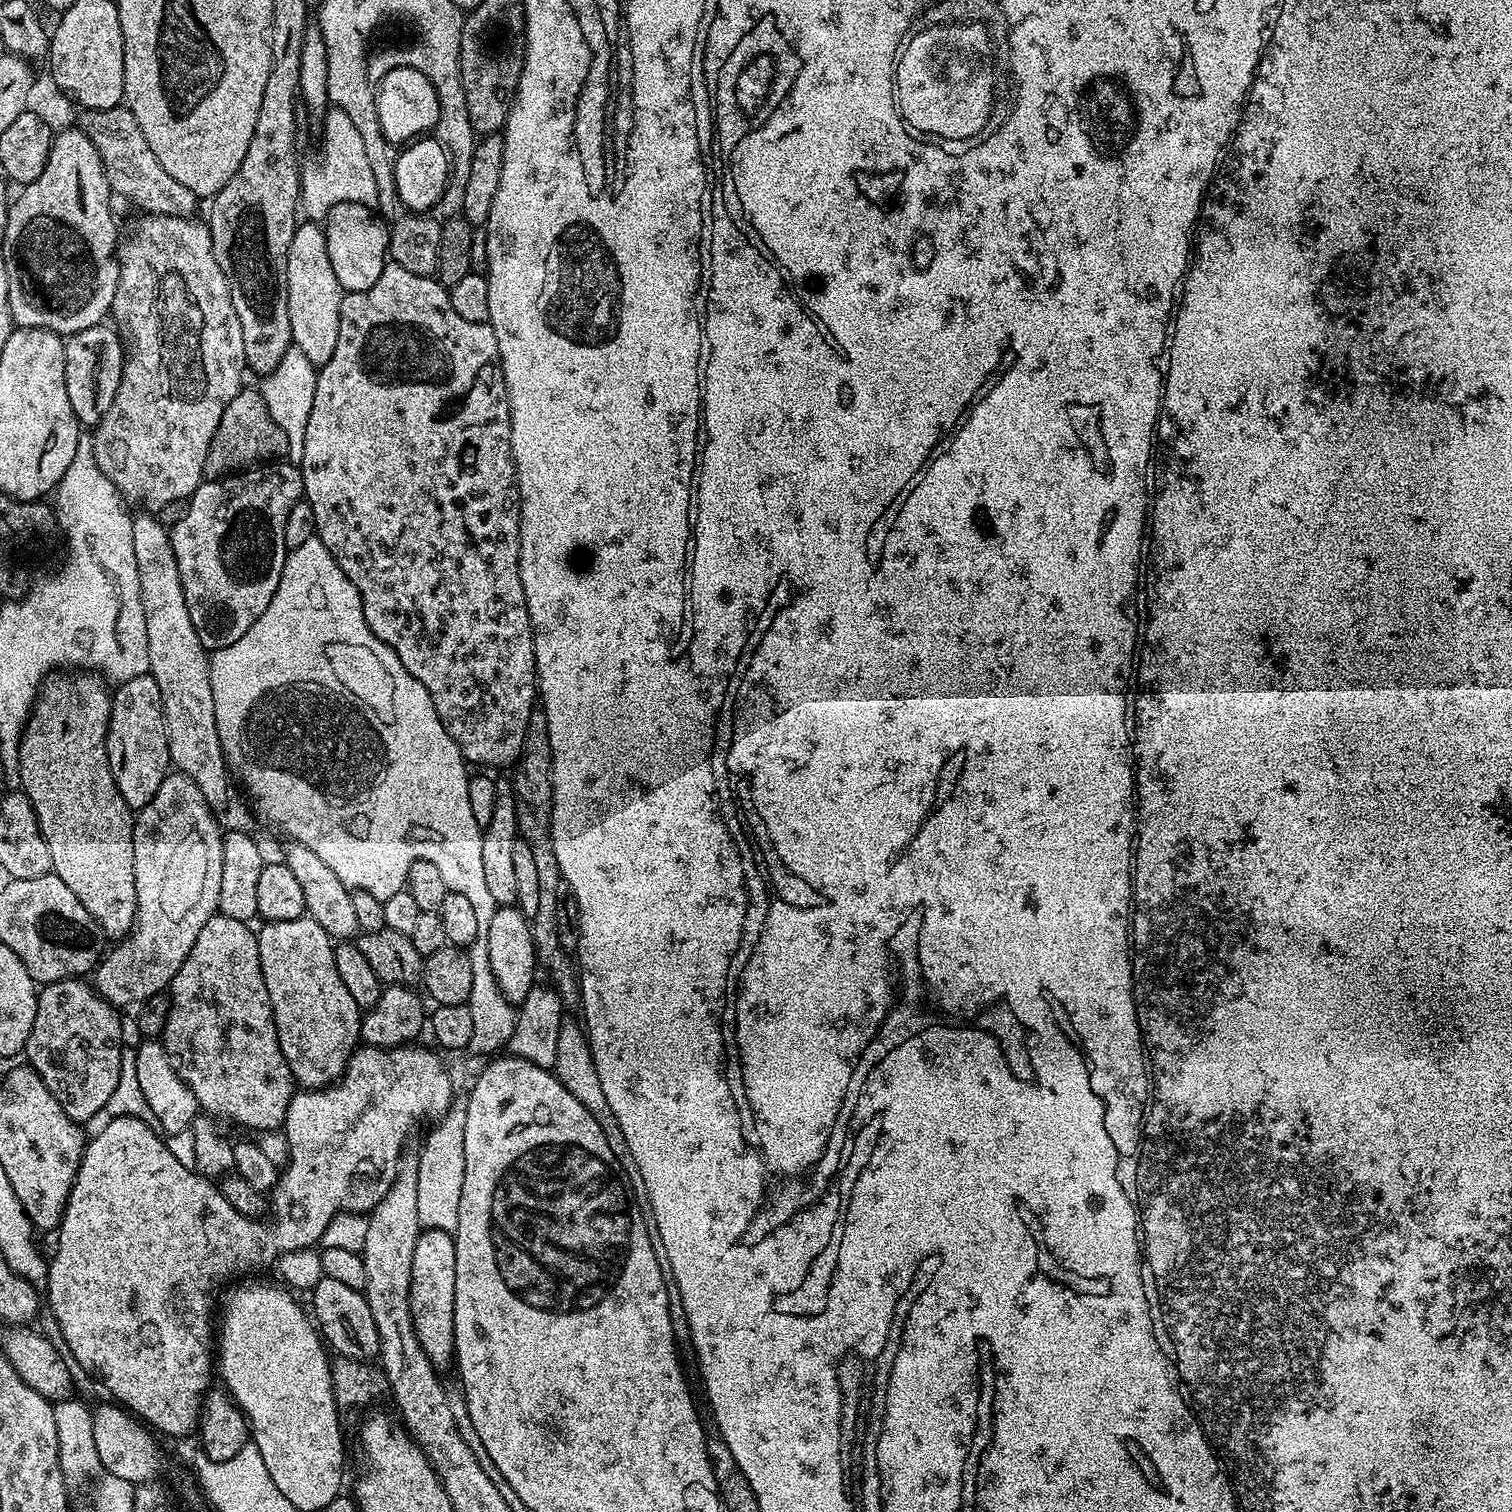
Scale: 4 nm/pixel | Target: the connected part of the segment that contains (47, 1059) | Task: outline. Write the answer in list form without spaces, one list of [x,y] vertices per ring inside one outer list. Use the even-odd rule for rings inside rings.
[[[84,978],[59,980],[39,989],[34,1030],[26,1042],[23,1055],[71,1120],[85,1122],[84,1120],[92,1120],[96,1115],[101,1115],[106,1102],[110,1102],[110,1094],[114,1094],[114,1086],[118,1086],[118,1074],[122,1070],[122,1049],[125,1047],[124,1028],[120,1025],[119,1015],[121,1013],[113,1005],[107,1004],[95,987]]]

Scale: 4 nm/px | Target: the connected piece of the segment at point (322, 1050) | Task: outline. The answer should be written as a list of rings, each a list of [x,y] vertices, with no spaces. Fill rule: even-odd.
[[[303,915],[290,922],[269,920],[263,927],[256,941],[282,1058],[301,1089],[326,1088],[339,1080],[361,1043],[362,1009],[342,983],[334,966],[334,941],[318,922]]]

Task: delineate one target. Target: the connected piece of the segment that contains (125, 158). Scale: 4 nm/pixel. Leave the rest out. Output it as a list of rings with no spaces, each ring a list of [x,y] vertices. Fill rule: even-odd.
[[[146,138],[126,140],[128,142],[128,154],[116,154],[116,164],[110,162],[110,166],[104,168],[104,177],[112,187],[117,197],[125,196],[132,204],[137,204],[141,213],[149,216],[186,216],[191,217],[198,204],[198,197],[194,190],[182,186],[166,170],[162,170],[162,162],[154,158],[154,150],[146,142]],[[136,144],[136,146],[134,146]]]

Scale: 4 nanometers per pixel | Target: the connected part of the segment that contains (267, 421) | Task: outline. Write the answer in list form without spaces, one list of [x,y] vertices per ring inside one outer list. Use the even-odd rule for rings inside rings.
[[[241,387],[240,393],[230,398],[230,406],[222,410],[222,422],[218,422],[218,430],[214,430],[214,442],[210,442],[210,450],[206,450],[204,480],[219,480],[225,476],[239,474],[253,466],[287,457],[286,434],[282,434],[278,422],[270,418],[259,387],[248,387]]]

